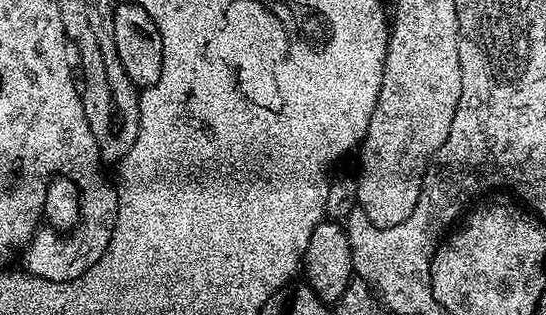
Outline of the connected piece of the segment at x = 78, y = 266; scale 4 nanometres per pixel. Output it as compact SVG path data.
M97 159L72 164L71 176L77 183L78 192L81 195L80 223L68 233L52 229L38 230L30 238L23 251L23 259L25 255L24 270L28 274L56 283L71 281L75 277L87 273L87 269L91 269L91 265L95 265L95 261L99 261L99 257L103 257L103 253L111 241L111 233L115 233L119 201L116 186L110 180L109 183L105 180L105 175L101 172L102 160Z

